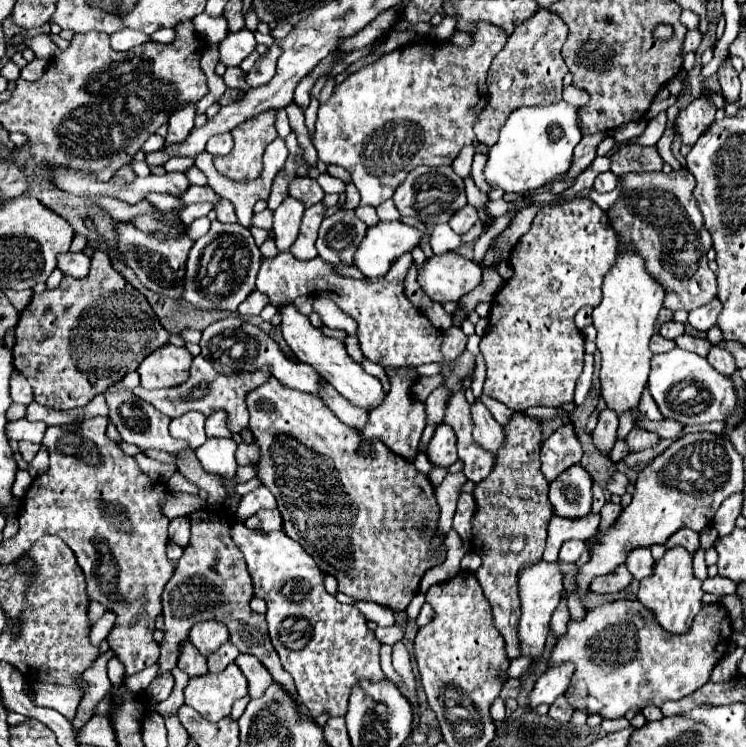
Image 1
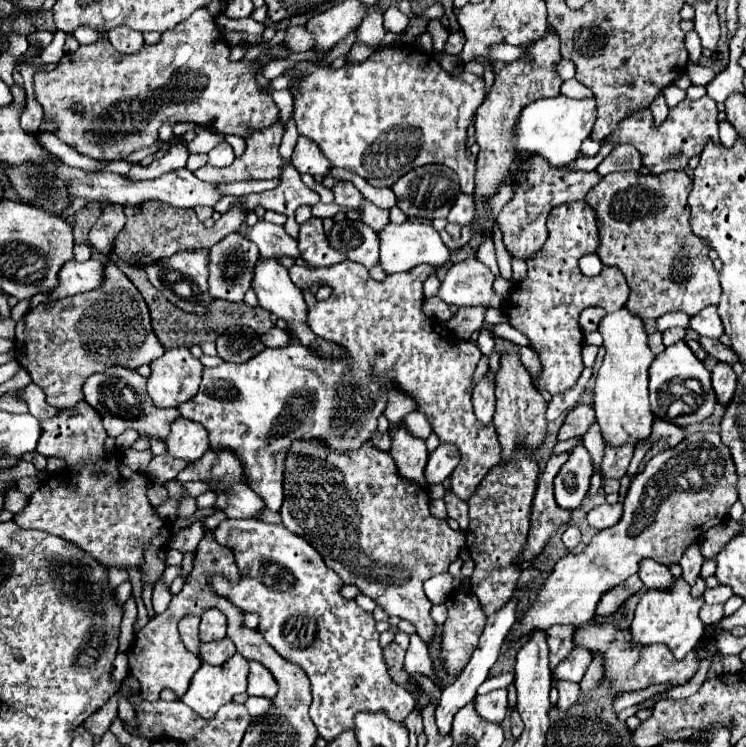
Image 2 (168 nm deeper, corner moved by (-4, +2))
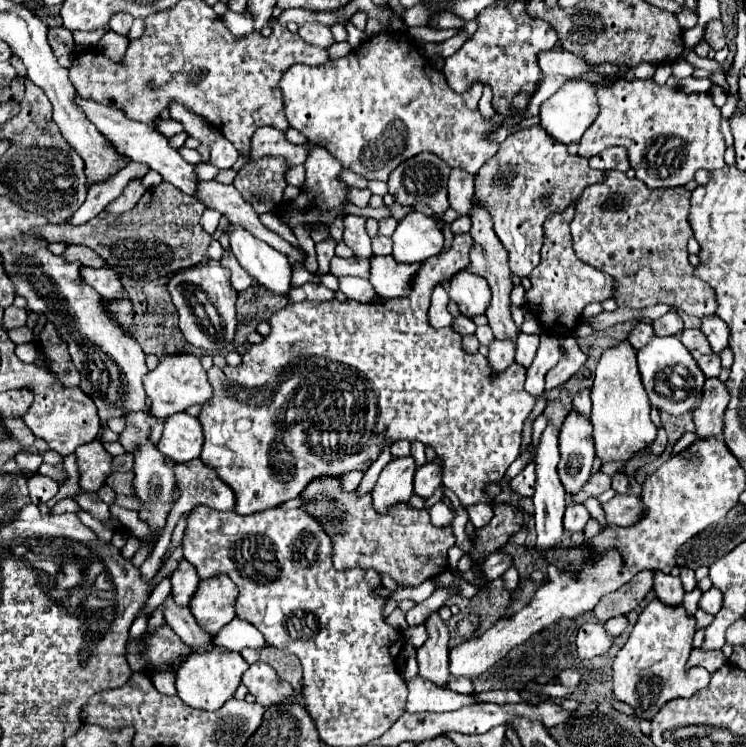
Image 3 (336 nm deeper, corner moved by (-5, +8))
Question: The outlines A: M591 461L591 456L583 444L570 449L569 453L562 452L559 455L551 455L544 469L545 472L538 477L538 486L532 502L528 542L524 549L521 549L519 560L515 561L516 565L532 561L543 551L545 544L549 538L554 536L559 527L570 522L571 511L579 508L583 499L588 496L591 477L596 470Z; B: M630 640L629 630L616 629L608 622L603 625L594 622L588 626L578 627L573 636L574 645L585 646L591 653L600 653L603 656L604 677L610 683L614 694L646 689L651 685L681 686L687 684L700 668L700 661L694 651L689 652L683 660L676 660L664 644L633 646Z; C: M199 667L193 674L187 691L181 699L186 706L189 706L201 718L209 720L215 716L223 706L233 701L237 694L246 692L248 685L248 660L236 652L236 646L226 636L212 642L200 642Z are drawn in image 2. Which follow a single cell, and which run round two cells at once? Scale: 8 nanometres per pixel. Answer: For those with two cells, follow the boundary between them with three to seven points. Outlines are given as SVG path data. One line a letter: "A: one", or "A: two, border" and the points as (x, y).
A: two, border (568, 453), (568, 457), (554, 476), (553, 495), (554, 500), (562, 508), (570, 511)
B: one
C: two, border (235, 653), (219, 665), (199, 662)

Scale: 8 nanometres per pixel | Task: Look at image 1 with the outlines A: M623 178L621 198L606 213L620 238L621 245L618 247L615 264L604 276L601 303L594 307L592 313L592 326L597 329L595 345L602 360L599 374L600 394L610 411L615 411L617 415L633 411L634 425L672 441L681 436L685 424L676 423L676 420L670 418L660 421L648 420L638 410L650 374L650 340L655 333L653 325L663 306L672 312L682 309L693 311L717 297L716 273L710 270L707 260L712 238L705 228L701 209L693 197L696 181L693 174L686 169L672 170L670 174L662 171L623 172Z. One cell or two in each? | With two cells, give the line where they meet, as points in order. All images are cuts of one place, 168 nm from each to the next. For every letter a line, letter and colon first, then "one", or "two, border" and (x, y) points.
A: two, border (621, 244), (629, 242), (643, 256), (646, 270), (664, 288), (663, 305)

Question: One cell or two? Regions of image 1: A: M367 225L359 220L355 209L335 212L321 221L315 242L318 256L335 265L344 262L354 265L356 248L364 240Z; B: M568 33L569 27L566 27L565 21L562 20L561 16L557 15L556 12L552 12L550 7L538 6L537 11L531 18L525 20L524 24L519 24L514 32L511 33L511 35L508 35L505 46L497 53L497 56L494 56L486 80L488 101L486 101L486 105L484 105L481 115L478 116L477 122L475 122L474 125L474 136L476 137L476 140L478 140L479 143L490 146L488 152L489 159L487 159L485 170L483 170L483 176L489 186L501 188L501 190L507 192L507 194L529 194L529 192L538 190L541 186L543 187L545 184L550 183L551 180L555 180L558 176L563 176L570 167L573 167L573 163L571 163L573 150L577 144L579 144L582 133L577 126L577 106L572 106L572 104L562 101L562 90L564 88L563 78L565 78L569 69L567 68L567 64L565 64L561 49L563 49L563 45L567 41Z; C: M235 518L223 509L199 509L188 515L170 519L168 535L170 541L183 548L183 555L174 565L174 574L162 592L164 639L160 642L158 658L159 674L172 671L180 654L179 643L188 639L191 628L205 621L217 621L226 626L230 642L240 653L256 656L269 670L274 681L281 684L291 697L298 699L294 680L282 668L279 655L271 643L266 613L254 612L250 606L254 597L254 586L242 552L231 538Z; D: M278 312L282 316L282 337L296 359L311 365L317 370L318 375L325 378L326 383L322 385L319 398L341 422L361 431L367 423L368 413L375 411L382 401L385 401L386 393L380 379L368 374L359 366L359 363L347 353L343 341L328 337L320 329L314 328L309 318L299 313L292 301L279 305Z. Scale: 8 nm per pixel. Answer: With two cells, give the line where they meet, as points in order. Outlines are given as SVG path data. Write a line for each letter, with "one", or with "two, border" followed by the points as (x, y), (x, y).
A: one
B: two, border (561, 101), (518, 107), (506, 119), (496, 141), (490, 147)
C: two, border (191, 518), (189, 539), (184, 548)
D: two, border (326, 383), (350, 403), (368, 412)

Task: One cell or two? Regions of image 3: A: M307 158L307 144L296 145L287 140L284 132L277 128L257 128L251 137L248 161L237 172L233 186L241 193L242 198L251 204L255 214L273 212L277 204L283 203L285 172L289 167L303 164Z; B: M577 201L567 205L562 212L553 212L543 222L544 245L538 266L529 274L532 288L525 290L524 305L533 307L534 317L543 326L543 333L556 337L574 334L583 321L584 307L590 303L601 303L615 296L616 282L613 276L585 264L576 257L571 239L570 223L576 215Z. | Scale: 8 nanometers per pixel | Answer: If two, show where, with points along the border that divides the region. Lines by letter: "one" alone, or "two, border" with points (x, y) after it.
A: two, border (248, 160), (255, 161), (262, 157), (270, 156), (281, 158), (289, 166)
B: one

